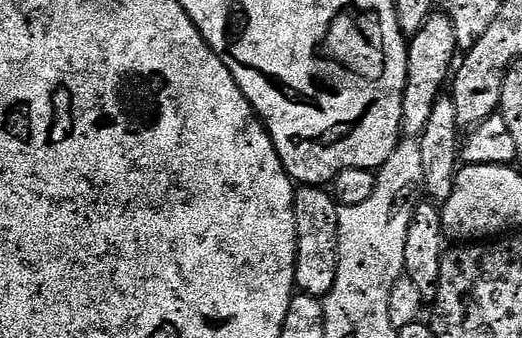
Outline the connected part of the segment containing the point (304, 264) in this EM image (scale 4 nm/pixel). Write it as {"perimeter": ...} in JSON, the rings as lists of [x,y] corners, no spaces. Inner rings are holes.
{"perimeter":[[[299,189],[295,193],[297,261],[295,285],[302,294],[322,299],[337,281],[339,264],[339,207],[327,189]]]}

